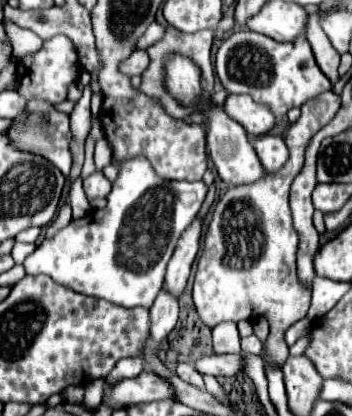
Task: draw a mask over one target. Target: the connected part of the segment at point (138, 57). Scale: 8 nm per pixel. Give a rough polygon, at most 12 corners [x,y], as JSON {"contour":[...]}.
{"contour":[[134,50],[120,64],[128,76],[142,74],[150,64],[146,50]]}

